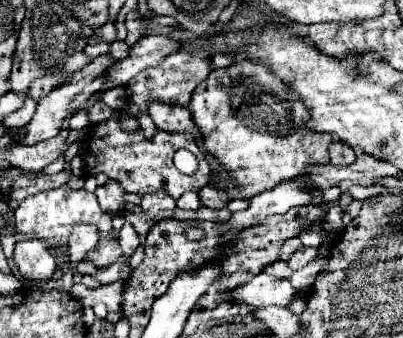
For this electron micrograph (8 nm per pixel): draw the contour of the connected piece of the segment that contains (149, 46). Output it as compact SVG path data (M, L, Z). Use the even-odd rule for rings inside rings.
M152 35L142 37L130 47L128 57L118 59L114 67L106 71L104 79L118 75L118 83L126 85L134 75L138 75L146 67L156 67L166 55L174 53L176 49L178 49L178 41L172 41L168 37L152 37Z

